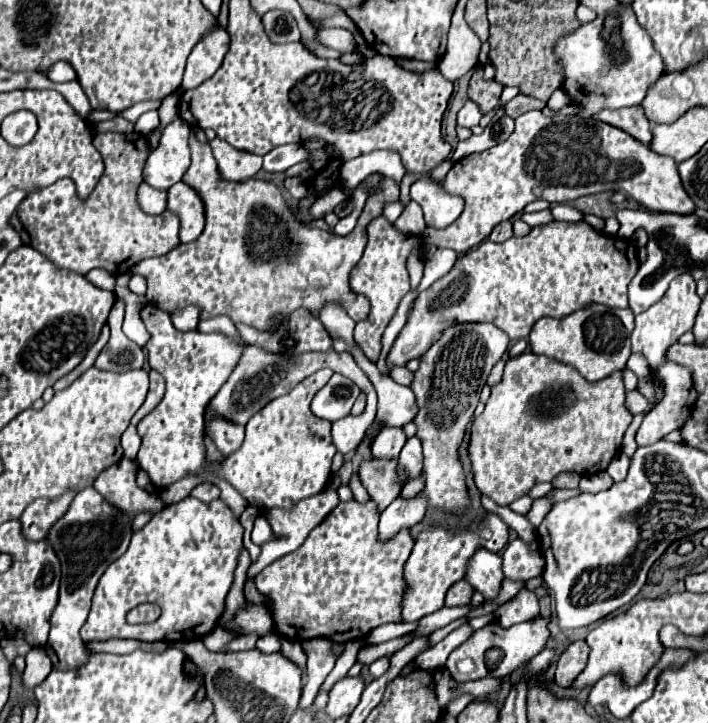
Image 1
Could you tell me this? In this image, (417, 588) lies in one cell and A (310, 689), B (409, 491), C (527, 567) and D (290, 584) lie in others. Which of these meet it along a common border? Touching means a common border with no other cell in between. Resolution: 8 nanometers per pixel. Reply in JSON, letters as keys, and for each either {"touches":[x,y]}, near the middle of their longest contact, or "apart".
{"A":"apart","B":"apart","C":{"touches":[504,547]},"D":{"touches":[403,581]}}

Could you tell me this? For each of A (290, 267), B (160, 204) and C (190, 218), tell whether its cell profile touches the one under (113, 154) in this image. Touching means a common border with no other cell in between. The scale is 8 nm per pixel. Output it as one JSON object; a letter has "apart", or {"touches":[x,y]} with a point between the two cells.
{"A":{"touches":[154,256]},"B":{"touches":[139,204]},"C":{"touches":[179,223]}}

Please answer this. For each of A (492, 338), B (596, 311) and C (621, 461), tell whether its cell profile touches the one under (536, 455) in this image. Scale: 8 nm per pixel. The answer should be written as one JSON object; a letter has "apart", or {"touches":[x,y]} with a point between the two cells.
{"A":{"touches":[469,425]},"B":{"touches":[573,367]},"C":{"touches":[611,460]}}

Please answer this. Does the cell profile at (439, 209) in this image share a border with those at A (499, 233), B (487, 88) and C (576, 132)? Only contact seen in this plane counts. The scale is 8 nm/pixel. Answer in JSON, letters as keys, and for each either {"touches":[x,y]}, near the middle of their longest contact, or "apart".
{"A":"apart","B":"apart","C":{"touches":[457,216]}}

